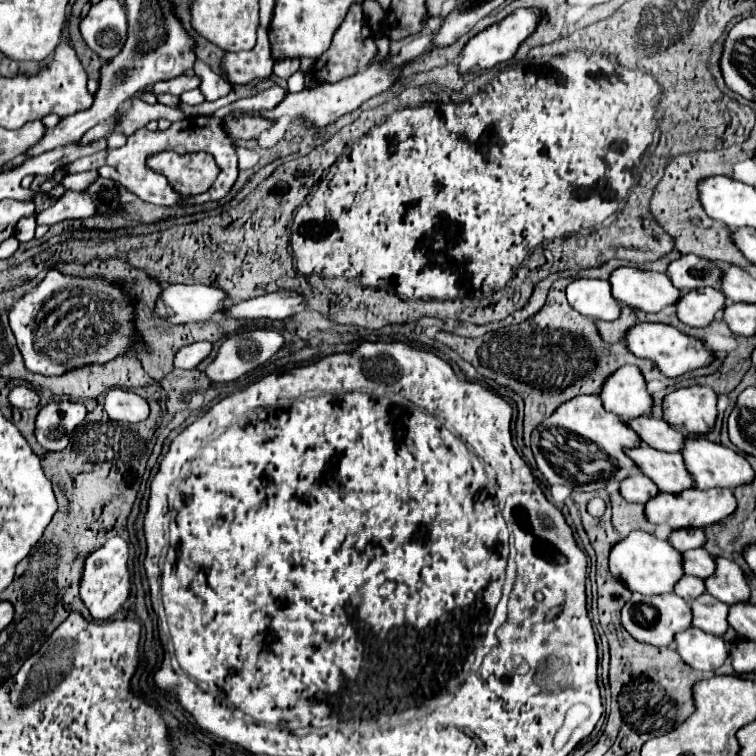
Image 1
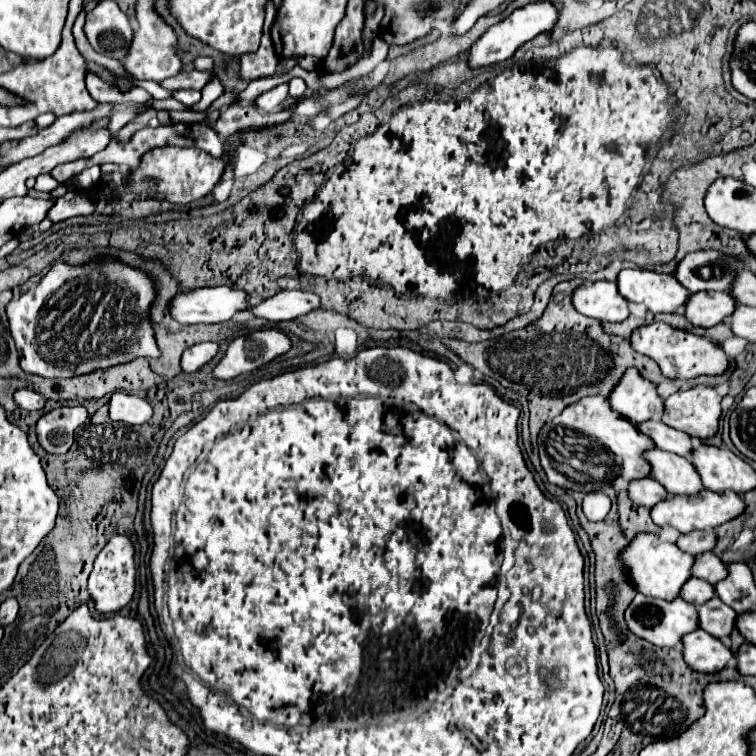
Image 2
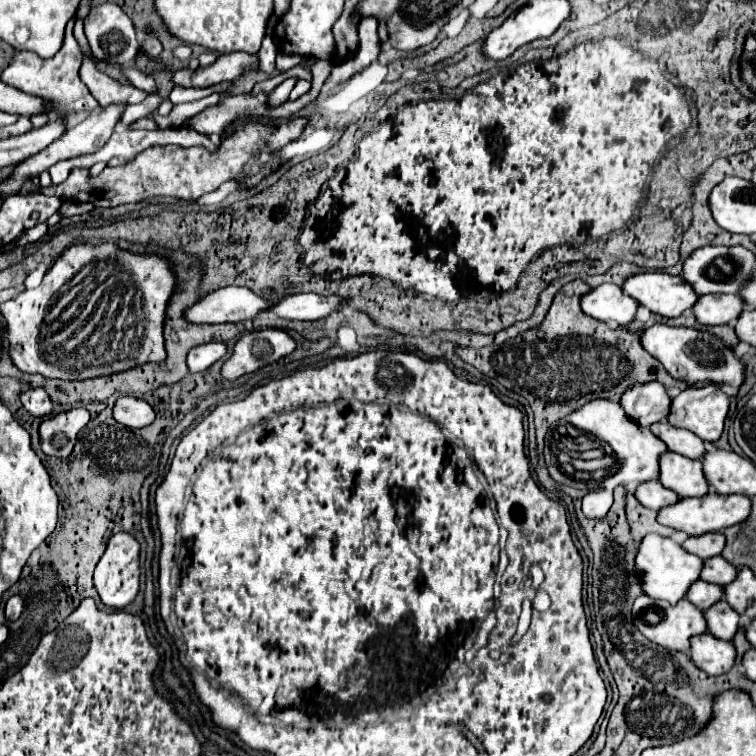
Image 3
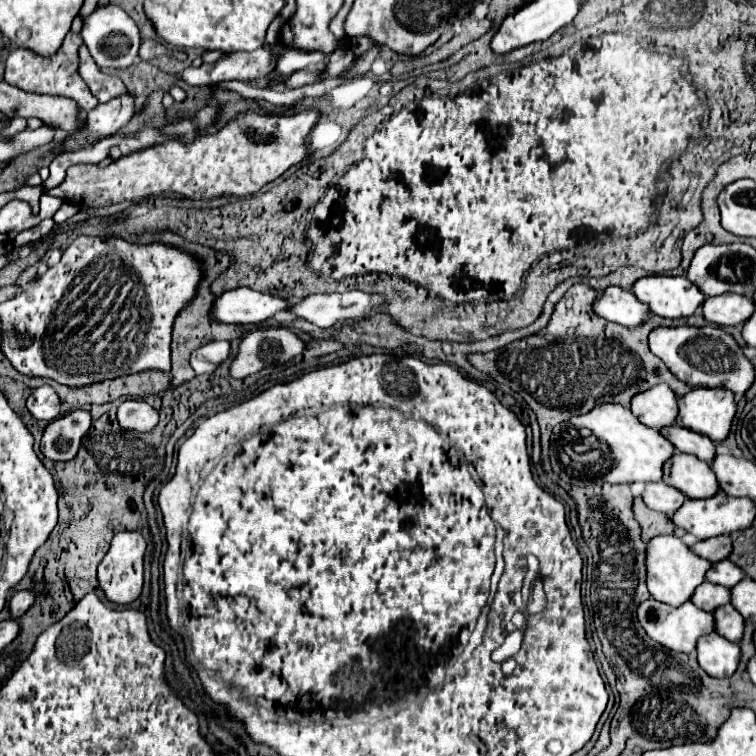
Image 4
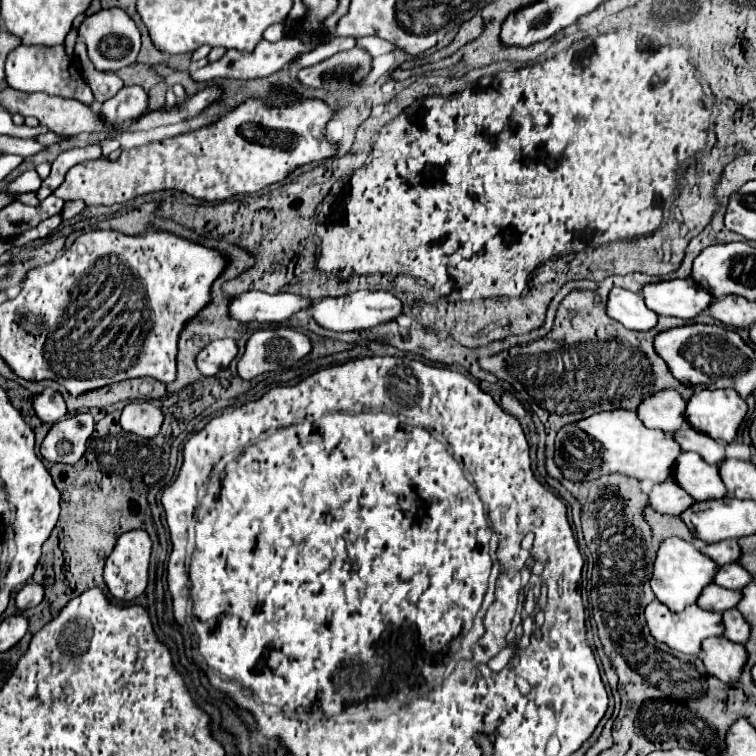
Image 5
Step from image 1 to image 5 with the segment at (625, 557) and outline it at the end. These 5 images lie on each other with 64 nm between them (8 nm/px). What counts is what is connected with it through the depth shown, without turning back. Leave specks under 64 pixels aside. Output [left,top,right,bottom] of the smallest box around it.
[652,538,716,612]

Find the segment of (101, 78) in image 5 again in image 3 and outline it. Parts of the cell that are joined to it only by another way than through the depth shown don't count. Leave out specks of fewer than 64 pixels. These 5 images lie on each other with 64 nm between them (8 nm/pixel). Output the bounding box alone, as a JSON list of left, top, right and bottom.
[80,56,148,108]

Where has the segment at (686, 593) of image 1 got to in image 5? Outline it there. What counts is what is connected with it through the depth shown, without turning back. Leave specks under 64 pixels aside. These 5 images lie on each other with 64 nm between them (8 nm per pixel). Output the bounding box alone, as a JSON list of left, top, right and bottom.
[698,584,740,612]

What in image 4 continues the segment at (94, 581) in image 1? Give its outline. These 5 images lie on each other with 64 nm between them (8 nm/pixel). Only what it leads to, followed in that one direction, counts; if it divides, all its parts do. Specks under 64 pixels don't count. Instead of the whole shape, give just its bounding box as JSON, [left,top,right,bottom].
[98,532,146,606]

